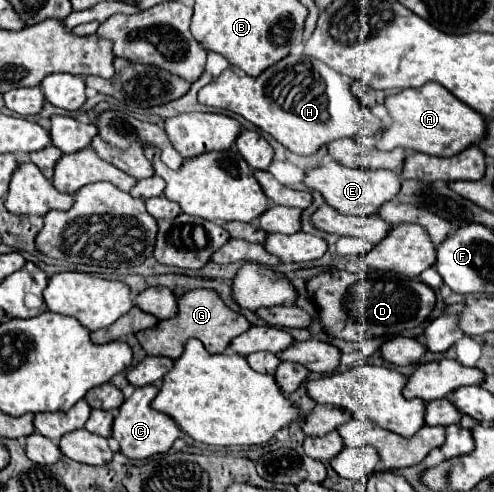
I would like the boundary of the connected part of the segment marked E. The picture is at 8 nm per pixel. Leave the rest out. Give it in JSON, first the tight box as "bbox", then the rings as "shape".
{"bbox":[303,161,401,215],"shape":[[[329,161],[327,165],[305,171],[303,185],[311,191],[319,191],[323,195],[325,203],[331,205],[333,209],[337,209],[339,213],[373,215],[385,201],[391,201],[399,193],[401,179],[399,179],[399,173],[395,173],[391,169],[375,169],[375,171],[349,169],[337,161]]]}

